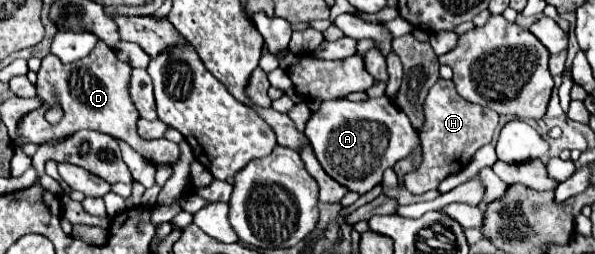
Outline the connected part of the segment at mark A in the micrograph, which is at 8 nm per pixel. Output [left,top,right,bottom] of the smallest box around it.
[305,96,421,194]

